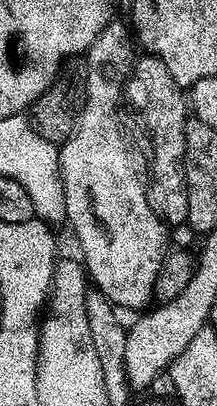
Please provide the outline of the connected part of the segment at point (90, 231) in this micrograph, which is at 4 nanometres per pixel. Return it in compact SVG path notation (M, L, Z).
M127 22L124 23L109 23L108 28L86 52L87 97L75 133L60 147L60 176L66 193L66 223L67 226L72 226L72 231L80 242L79 254L82 256L87 278L94 284L95 290L101 291L117 308L144 309L153 302L156 281L160 278L160 266L164 264L164 257L170 250L170 231L148 204L145 180L140 180L140 175L128 156L124 135L120 132L120 99L122 103L126 95L128 76L132 74L132 65L138 58L133 28Z

